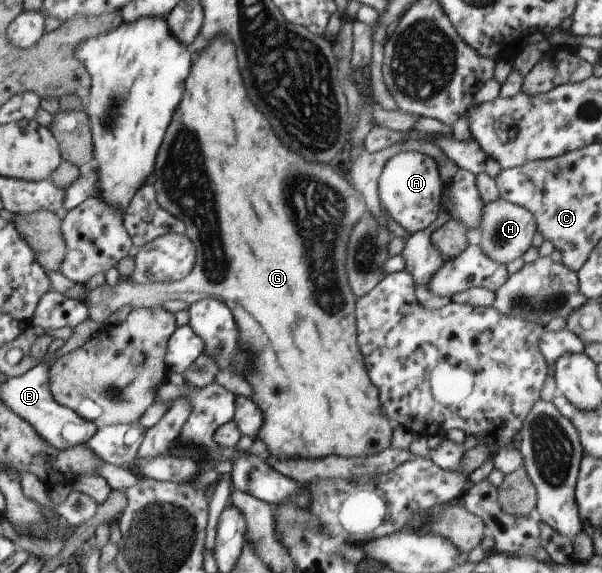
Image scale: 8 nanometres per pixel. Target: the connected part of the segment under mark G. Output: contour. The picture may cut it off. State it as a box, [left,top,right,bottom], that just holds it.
[48,37,397,460]

